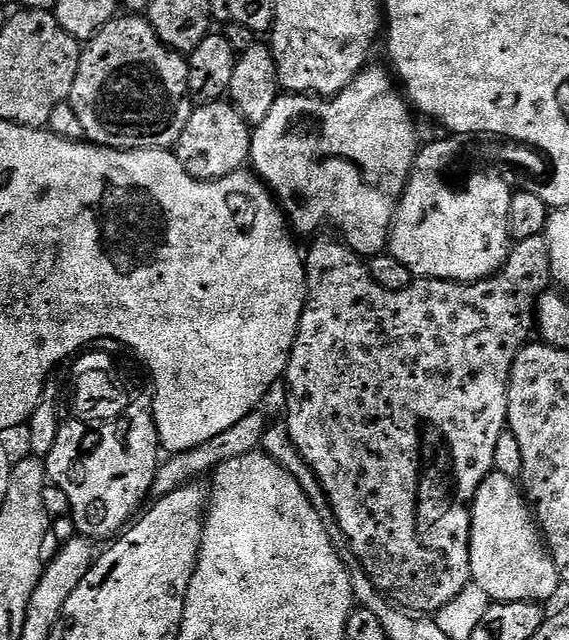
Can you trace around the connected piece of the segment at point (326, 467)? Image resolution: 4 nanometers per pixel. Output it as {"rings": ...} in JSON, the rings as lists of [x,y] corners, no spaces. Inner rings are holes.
{"rings":[[[539,236],[539,237],[535,237],[535,238],[533,238],[533,239],[523,239],[523,240],[522,240],[522,241],[518,241],[518,242],[516,242],[516,244],[514,244],[514,245],[513,245],[513,246],[512,246],[512,248],[510,248],[510,250],[509,250],[509,258],[508,258],[508,259],[507,259],[507,260],[505,260],[505,266],[503,266],[503,268],[501,268],[501,270],[500,270],[500,271],[498,271],[498,272],[496,272],[496,273],[494,273],[494,274],[493,274],[493,276],[491,276],[491,277],[485,277],[485,278],[484,278],[484,279],[483,279],[483,280],[482,280],[482,281],[470,281],[470,282],[468,282],[468,283],[462,283],[462,282],[459,282],[459,281],[440,281],[440,280],[439,280],[439,279],[435,279],[435,278],[434,278],[434,277],[427,277],[427,278],[424,278],[424,279],[417,279],[417,280],[414,280],[414,282],[413,282],[413,284],[412,284],[412,285],[409,285],[409,286],[408,286],[408,287],[406,287],[406,288],[405,288],[405,289],[404,289],[404,290],[403,290],[403,291],[387,291],[387,290],[386,290],[386,289],[384,289],[384,288],[383,288],[383,287],[379,287],[379,283],[375,283],[375,279],[371,279],[371,275],[370,275],[370,274],[369,274],[369,267],[368,267],[368,264],[366,264],[366,262],[365,262],[365,261],[364,261],[364,260],[362,260],[362,258],[361,258],[361,257],[360,257],[360,256],[358,256],[358,254],[356,254],[356,253],[354,253],[354,252],[353,252],[353,250],[352,250],[352,249],[350,249],[350,248],[349,248],[349,246],[348,246],[348,245],[346,245],[346,244],[344,244],[344,243],[342,243],[342,242],[341,242],[341,241],[340,241],[340,240],[337,240],[337,241],[317,241],[317,242],[315,242],[315,243],[314,243],[314,245],[313,245],[313,246],[311,246],[311,247],[310,247],[310,249],[309,249],[309,253],[308,253],[308,249],[307,249],[307,252],[306,252],[306,253],[305,253],[305,254],[304,254],[304,257],[303,257],[303,260],[304,260],[304,263],[305,263],[305,306],[304,306],[304,307],[303,307],[303,315],[302,315],[302,316],[301,316],[301,318],[300,318],[300,319],[299,319],[299,331],[298,331],[298,332],[297,332],[297,334],[296,334],[296,335],[295,335],[295,343],[294,343],[294,344],[293,344],[293,350],[292,350],[292,351],[291,351],[291,355],[290,355],[290,356],[289,356],[289,365],[288,365],[288,366],[287,366],[287,368],[286,368],[286,369],[285,369],[285,375],[284,375],[284,378],[283,378],[283,381],[284,381],[284,384],[285,384],[285,385],[286,385],[286,386],[287,386],[287,388],[288,388],[288,391],[289,391],[289,398],[288,398],[288,399],[287,399],[287,403],[286,403],[286,404],[285,404],[285,411],[284,411],[284,414],[283,414],[283,422],[284,422],[284,424],[285,424],[285,426],[286,426],[286,428],[288,428],[288,429],[289,429],[289,433],[290,433],[290,439],[292,439],[292,440],[293,440],[293,443],[294,443],[294,445],[295,445],[295,447],[296,447],[296,448],[297,448],[297,449],[298,449],[298,451],[299,451],[299,455],[301,455],[301,456],[302,456],[302,459],[304,459],[304,460],[305,460],[305,461],[306,461],[306,462],[307,462],[307,463],[308,463],[308,464],[309,464],[309,465],[310,465],[310,469],[311,469],[311,471],[312,471],[312,472],[313,472],[313,473],[314,473],[314,475],[316,475],[316,476],[317,476],[317,477],[318,477],[318,481],[319,481],[319,483],[320,483],[320,484],[321,484],[321,485],[322,485],[322,489],[323,489],[323,491],[324,491],[324,492],[325,492],[325,493],[326,493],[326,497],[327,497],[327,499],[328,499],[328,500],[329,500],[329,503],[330,503],[330,507],[331,507],[331,508],[333,508],[333,509],[334,509],[334,513],[335,513],[335,518],[336,518],[336,519],[338,519],[338,523],[339,523],[339,525],[340,525],[340,526],[341,526],[341,528],[342,528],[342,529],[343,529],[343,533],[344,533],[344,534],[345,534],[345,536],[346,536],[346,537],[347,537],[347,539],[348,539],[348,540],[349,540],[349,541],[350,541],[350,547],[351,547],[351,551],[353,551],[353,552],[354,552],[354,553],[355,553],[355,555],[356,555],[356,556],[357,556],[357,557],[358,557],[358,561],[359,561],[359,563],[361,563],[361,564],[362,564],[362,567],[363,567],[363,571],[365,571],[365,572],[366,572],[366,573],[367,573],[367,575],[368,575],[368,576],[369,576],[369,577],[370,577],[370,579],[371,579],[371,583],[373,583],[373,584],[374,584],[374,587],[376,587],[376,588],[377,588],[377,589],[378,589],[378,591],[379,591],[379,592],[380,592],[380,593],[381,593],[381,594],[384,594],[384,595],[385,595],[385,597],[387,597],[387,598],[388,598],[388,599],[389,599],[389,601],[391,601],[391,602],[392,602],[392,603],[393,603],[393,605],[395,605],[395,606],[398,606],[398,607],[400,607],[400,608],[401,608],[401,609],[403,609],[403,610],[406,610],[406,611],[408,611],[408,612],[409,612],[409,613],[411,613],[411,614],[414,614],[414,615],[434,615],[434,614],[437,614],[437,613],[438,613],[438,612],[439,612],[439,611],[440,611],[440,609],[441,609],[441,608],[443,608],[443,607],[444,607],[444,605],[445,605],[445,604],[447,604],[447,603],[449,603],[449,601],[451,601],[451,599],[453,599],[453,598],[455,598],[455,597],[456,597],[456,595],[458,595],[458,593],[460,593],[460,591],[462,591],[462,589],[463,589],[463,588],[465,588],[465,587],[467,587],[467,585],[468,585],[468,584],[469,584],[469,583],[470,583],[470,581],[471,581],[471,574],[470,574],[470,572],[469,572],[469,519],[470,519],[470,516],[471,516],[471,506],[472,506],[472,503],[473,503],[473,496],[475,496],[475,494],[477,494],[477,492],[478,492],[478,491],[479,491],[479,487],[480,487],[480,486],[481,486],[481,484],[482,484],[482,483],[483,483],[483,479],[484,479],[484,478],[485,478],[485,477],[487,477],[487,476],[489,476],[489,474],[490,474],[490,473],[492,473],[492,472],[494,472],[494,467],[493,467],[493,460],[494,460],[494,459],[495,459],[495,443],[497,443],[497,442],[498,442],[498,441],[499,441],[499,435],[500,435],[500,434],[501,434],[501,433],[503,433],[503,432],[506,432],[506,429],[507,429],[507,391],[508,391],[508,390],[509,390],[509,376],[510,376],[510,375],[511,375],[511,367],[512,367],[512,366],[513,366],[513,364],[514,364],[514,363],[515,363],[515,355],[516,355],[516,354],[517,354],[517,352],[518,352],[518,351],[520,351],[520,350],[521,350],[521,349],[522,349],[522,347],[523,347],[523,346],[524,346],[524,345],[525,345],[525,344],[527,344],[527,342],[528,342],[528,341],[529,341],[529,340],[530,340],[530,337],[529,337],[529,329],[530,329],[530,333],[531,333],[531,326],[532,326],[532,325],[533,325],[533,324],[534,324],[534,321],[535,321],[535,308],[536,308],[536,305],[537,305],[537,298],[538,298],[538,297],[540,297],[540,296],[541,296],[541,294],[542,294],[542,293],[544,293],[544,292],[546,292],[546,290],[548,290],[548,289],[549,289],[549,288],[550,288],[550,285],[551,285],[551,282],[552,282],[552,281],[553,281],[553,272],[552,272],[552,271],[551,271],[551,259],[550,259],[550,258],[549,258],[549,245],[548,245],[548,244],[547,244],[547,243],[546,243],[546,242],[545,242],[545,239],[544,239],[544,236]]]}

